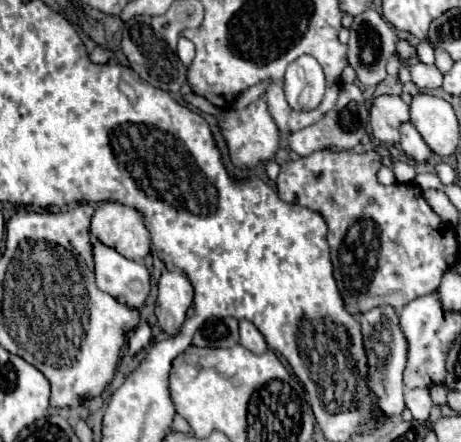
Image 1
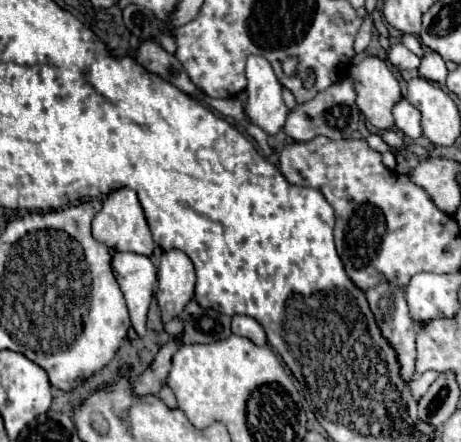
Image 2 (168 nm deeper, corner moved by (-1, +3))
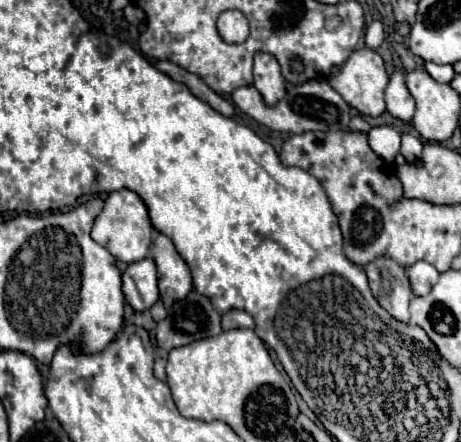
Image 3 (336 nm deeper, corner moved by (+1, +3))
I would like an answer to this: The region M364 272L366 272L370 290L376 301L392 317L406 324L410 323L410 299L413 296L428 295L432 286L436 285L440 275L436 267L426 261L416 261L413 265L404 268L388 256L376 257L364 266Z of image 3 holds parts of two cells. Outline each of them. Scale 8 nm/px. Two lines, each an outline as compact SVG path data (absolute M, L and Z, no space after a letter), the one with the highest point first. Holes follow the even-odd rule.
M376 257L364 266L374 298L392 317L410 323L409 304L413 297L410 280L404 267L388 257Z
M416 261L406 267L405 271L410 280L413 296L428 295L440 275L436 267L426 261Z

